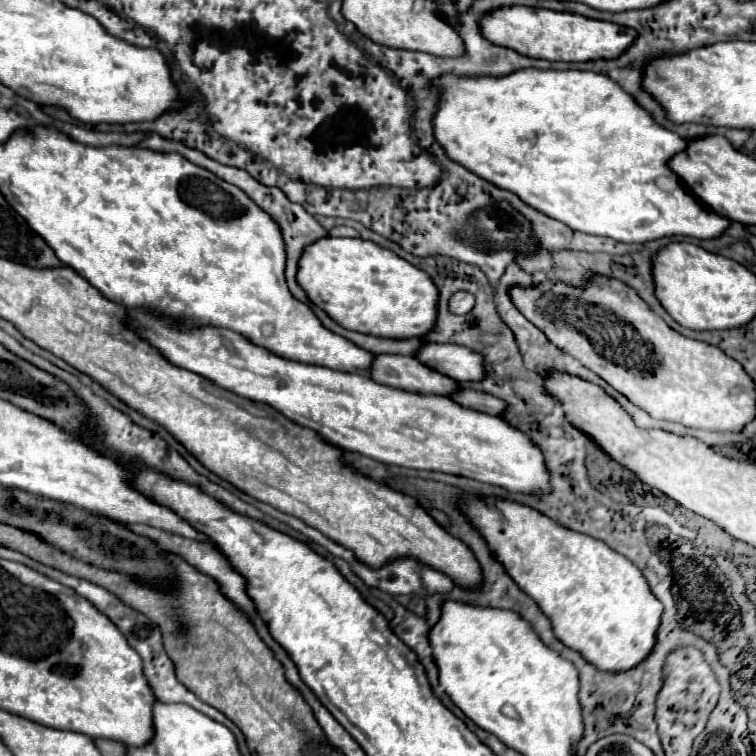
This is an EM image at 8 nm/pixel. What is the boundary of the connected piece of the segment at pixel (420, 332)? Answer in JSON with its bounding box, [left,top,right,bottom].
[299,237,439,339]

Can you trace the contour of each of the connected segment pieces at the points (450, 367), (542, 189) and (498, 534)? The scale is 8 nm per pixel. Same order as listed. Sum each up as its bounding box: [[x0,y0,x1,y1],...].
[[417,343,487,383],[433,69,731,243],[463,497,663,673]]

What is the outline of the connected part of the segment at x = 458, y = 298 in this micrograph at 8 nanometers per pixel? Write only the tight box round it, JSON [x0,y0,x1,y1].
[449,291,475,315]

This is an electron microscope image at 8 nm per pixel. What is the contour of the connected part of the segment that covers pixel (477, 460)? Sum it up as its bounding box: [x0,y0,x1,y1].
[129,309,551,499]

